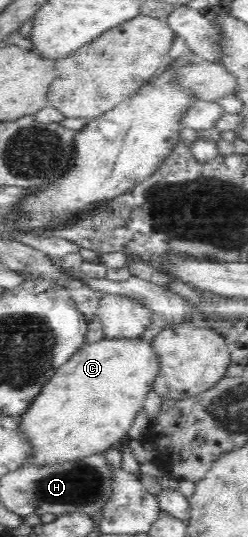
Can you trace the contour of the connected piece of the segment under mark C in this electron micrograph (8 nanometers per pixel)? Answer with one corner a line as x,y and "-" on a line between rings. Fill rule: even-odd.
142,337
133,338
117,338
117,339
103,339
100,341
95,341
92,343
87,342
81,350
78,350
61,369
57,370
56,376
48,381
47,387
43,390
41,396
38,400
35,400
34,406
31,406
29,412
27,412
26,417
23,418
22,429
29,435
31,441
34,442
35,450
38,454
35,454
35,461
33,464
48,465
53,463
58,463
61,461
85,458
85,456
91,456
95,453
104,453
105,450
110,447
122,444
122,442
128,438
127,432
131,430
133,422
137,420
137,416
143,412
143,404
147,400
147,396
155,389
155,381
158,380
162,373
161,366
161,356
159,356
158,351
155,350
153,342
149,340
144,340

